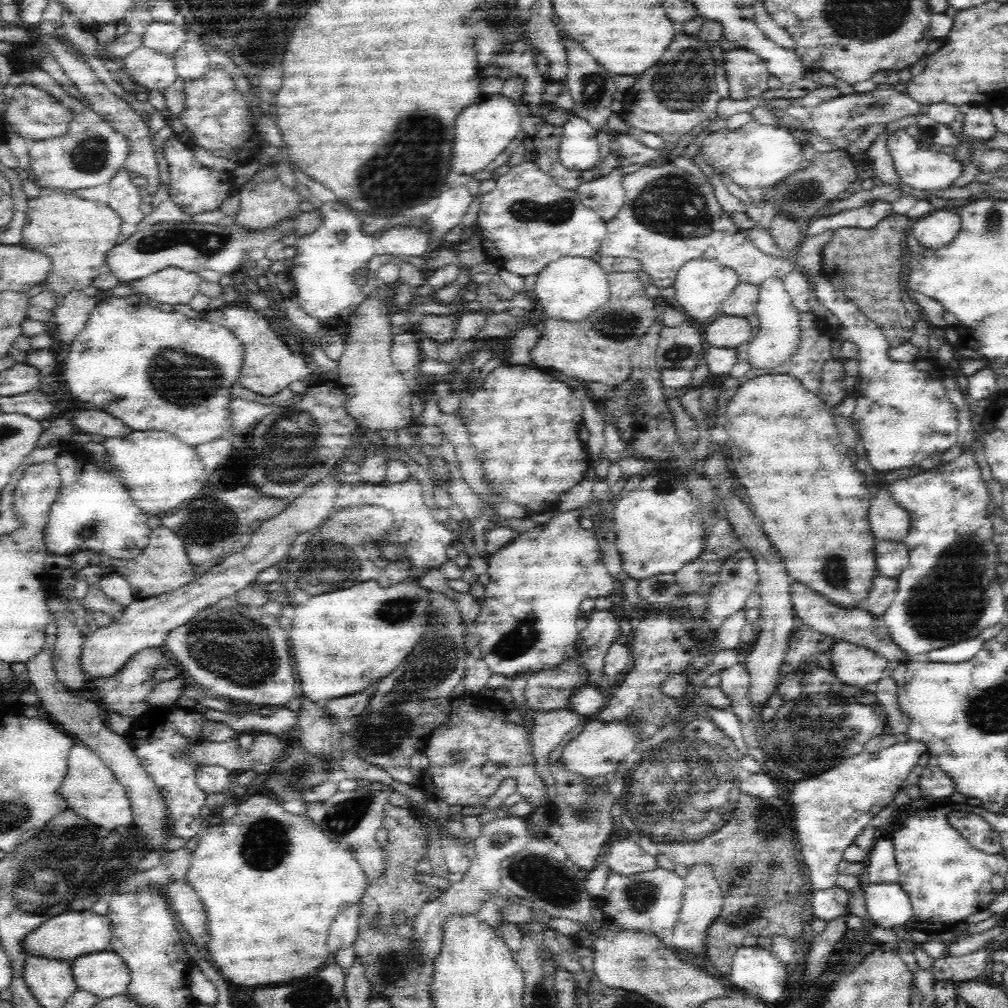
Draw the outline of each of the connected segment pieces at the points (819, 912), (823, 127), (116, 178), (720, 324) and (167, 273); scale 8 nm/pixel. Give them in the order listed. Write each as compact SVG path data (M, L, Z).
M836 885L828 890L810 891L807 904L811 917L834 920L846 910L848 893Z
M876 87L871 92L865 94L840 95L838 98L822 102L816 107L810 109L812 130L824 139L834 140L834 138L847 137L851 132L859 131L862 133L873 125L887 125L890 122L896 122L905 116L915 116L916 112L921 110L912 98L908 98L902 92L888 89L885 87Z
M125 168L116 171L108 184L109 198L107 205L112 211L116 211L124 224L138 224L144 214L140 212L139 189L132 184L132 176Z
M719 313L706 327L705 345L716 348L736 348L750 343L754 338L754 329L747 319Z
M170 266L132 281L132 288L136 293L149 296L151 303L164 307L164 304L188 304L199 294L201 282L198 273Z

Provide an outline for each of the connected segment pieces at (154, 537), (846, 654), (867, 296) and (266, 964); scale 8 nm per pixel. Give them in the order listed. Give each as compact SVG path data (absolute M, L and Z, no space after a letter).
M161 524L151 532L148 548L135 560L124 561L100 556L100 568L112 568L114 574L120 574L130 584L135 600L157 597L182 588L195 580L198 571L192 567L184 544L170 529Z
M836 640L832 645L831 660L834 665L834 676L837 677L843 684L862 689L866 686L872 686L880 681L882 674L886 668L887 658L884 658L876 651L871 651L869 648L850 644L843 640Z
M892 213L870 230L841 228L833 232L820 253L819 272L830 280L836 291L854 303L868 321L882 330L890 349L908 343L914 328L900 296L904 240L910 225L906 214Z
M260 792L252 793L248 800L237 805L237 813L231 819L226 819L218 826L208 826L202 831L196 848L193 850L191 865L187 872L187 881L202 898L202 904L206 908L208 920L210 920L210 946L208 946L208 950L210 950L210 956L214 958L212 964L220 970L220 974L226 980L232 980L234 984L240 984L240 986L260 986L260 984L272 986L272 984L280 984L280 982L290 982L294 978L314 976L316 972L320 972L328 960L326 940L328 940L328 930L330 930L332 922L336 920L340 910L360 902L370 884L360 863L347 847L328 838L328 835L316 827L316 824L308 817L302 814L293 815L284 811L280 802Z

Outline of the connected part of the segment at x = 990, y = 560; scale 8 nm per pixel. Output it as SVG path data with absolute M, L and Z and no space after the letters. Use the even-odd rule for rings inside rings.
M962 402L962 404L958 404L958 414L960 414L960 424L958 424L956 428L956 445L961 448L959 456L948 462L942 461L934 470L924 470L923 473L918 473L918 476L914 475L912 478L906 478L906 480L890 482L888 488L884 488L890 491L890 497L898 502L898 505L908 513L911 520L907 538L904 540L909 551L910 562L908 562L908 566L904 568L904 572L900 574L900 578L897 579L897 590L894 601L890 604L890 607L881 618L882 623L886 625L886 628L888 629L892 641L902 649L903 660L910 661L917 659L912 658L912 656L922 656L922 659L925 659L925 654L930 651L941 649L945 646L962 642L963 640L976 638L982 630L1001 624L1002 619L1006 616L1007 598L1004 598L1004 594L1002 594L1002 590L1000 590L1001 585L996 581L997 574L994 570L994 566L999 564L999 559L997 558L997 548L992 543L992 524L988 519L988 515L986 515L986 507L988 506L988 503L994 499L992 499L993 497L990 493L990 489L988 489L988 483L982 479L982 472L980 471L980 467L978 467L978 463L976 463L976 460L974 459L974 453L972 451L974 431L971 421L973 414L970 409L968 410L968 403L966 404L966 402Z

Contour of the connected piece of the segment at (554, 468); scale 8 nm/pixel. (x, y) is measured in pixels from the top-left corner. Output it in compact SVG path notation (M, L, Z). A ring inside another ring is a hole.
M504 365L495 368L480 388L466 395L454 414L464 421L468 441L481 459L484 480L490 484L490 490L508 502L516 502L528 514L544 514L558 513L558 502L565 501L569 490L584 478L591 462L585 443L578 438L578 432L583 431L582 411L582 403L564 381L558 381L532 366Z

